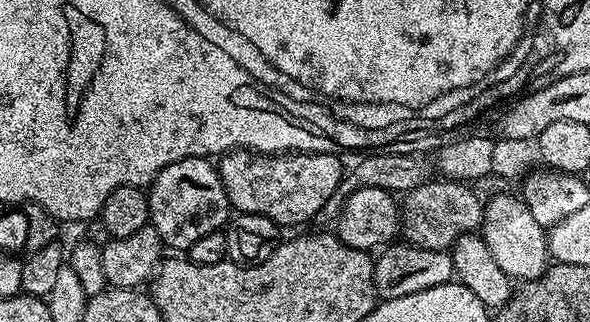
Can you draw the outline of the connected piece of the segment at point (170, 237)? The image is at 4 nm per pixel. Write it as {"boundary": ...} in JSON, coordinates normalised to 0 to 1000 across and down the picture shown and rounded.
{"boundary":[[[346,484],[310,491],[278,522],[251,575],[253,696],[266,717],[281,773],[319,776],[359,720],[376,717],[392,680],[388,618],[378,590],[368,509]]]}

